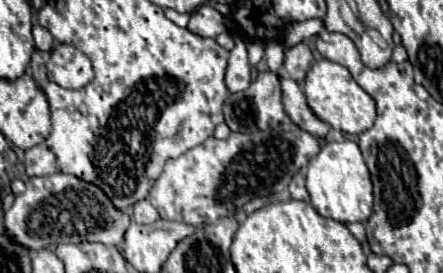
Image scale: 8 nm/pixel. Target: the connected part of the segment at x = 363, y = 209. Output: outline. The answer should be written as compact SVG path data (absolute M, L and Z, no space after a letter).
M354 140L324 144L320 154L308 162L306 188L310 192L312 206L324 218L350 224L350 222L366 222L372 214L372 200L374 200L372 180L366 162L362 158L362 152Z

